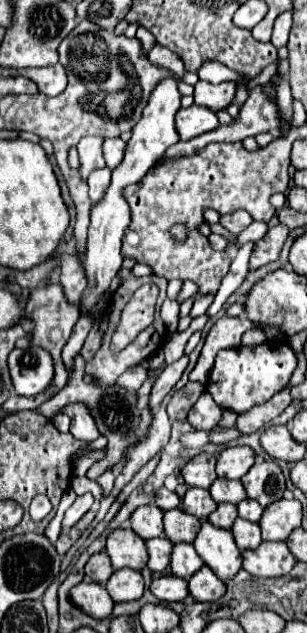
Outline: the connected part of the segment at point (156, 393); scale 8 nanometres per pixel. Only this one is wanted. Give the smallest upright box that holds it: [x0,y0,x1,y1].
[149,355,189,407]

